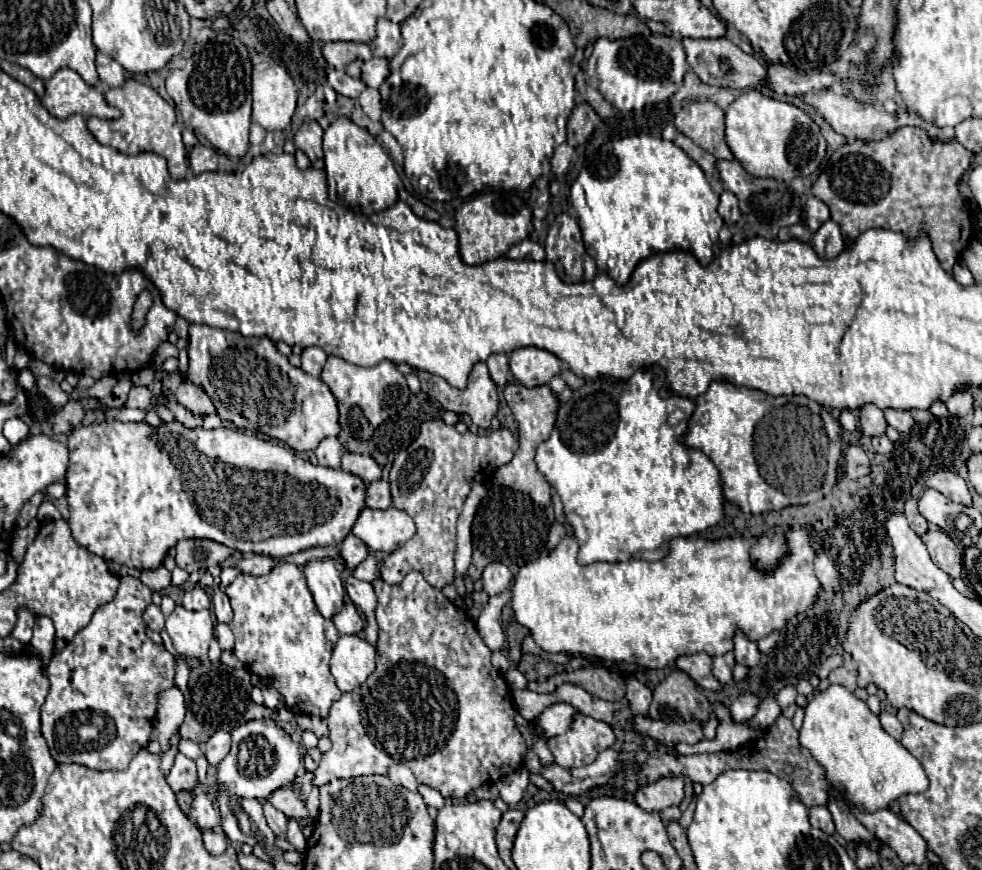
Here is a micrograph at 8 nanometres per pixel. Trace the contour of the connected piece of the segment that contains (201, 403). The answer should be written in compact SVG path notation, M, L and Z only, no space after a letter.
M181 382L181 386L177 388L177 400L187 410L191 410L193 414L199 414L199 416L207 416L207 414L215 412L209 396L205 396L205 392L201 392L201 388L197 388L195 384L189 384L189 382Z

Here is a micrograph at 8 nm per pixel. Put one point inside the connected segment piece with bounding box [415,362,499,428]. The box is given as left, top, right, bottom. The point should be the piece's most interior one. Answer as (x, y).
(479, 400)

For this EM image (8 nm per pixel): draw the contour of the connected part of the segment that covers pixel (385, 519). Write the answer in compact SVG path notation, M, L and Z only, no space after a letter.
M365 506L351 534L363 540L371 552L391 554L415 534L415 524L405 512L393 506L385 510L373 510Z

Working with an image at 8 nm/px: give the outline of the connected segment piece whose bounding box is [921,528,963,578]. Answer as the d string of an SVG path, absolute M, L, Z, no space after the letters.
M931 528L927 534L921 536L921 540L927 546L931 560L941 570L945 570L953 578L961 578L963 556L961 556L961 550L957 548L957 544L951 540L949 534L945 534L943 530Z

